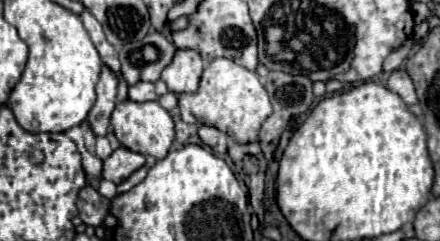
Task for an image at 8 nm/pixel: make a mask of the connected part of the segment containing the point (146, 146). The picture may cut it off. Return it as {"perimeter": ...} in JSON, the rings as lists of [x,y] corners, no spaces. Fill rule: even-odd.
{"perimeter":[[[124,100],[120,104],[116,104],[114,112],[112,112],[112,128],[116,138],[120,140],[122,146],[126,146],[132,152],[138,154],[150,154],[154,158],[164,158],[176,138],[176,128],[174,128],[174,120],[172,116],[158,104],[158,102],[132,102],[132,100]]]}

